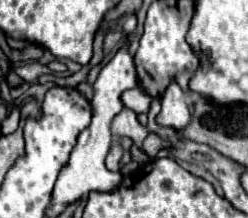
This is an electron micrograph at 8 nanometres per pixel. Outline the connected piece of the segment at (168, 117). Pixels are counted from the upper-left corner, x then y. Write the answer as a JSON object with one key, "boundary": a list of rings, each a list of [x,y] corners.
{"boundary":[[[176,82],[168,86],[168,92],[162,96],[162,110],[156,116],[156,122],[164,128],[174,128],[182,132],[190,124],[190,110],[186,104],[186,96]]]}

